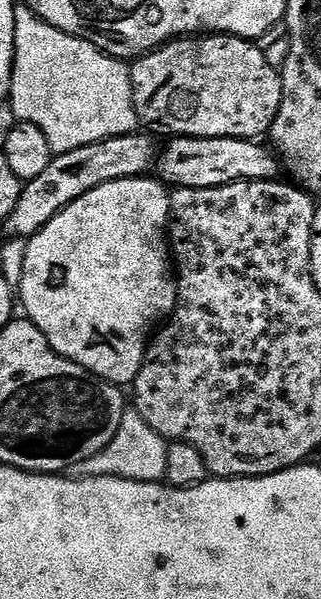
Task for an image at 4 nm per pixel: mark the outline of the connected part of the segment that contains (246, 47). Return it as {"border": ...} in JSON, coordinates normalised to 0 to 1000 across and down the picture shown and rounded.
{"border":[[[651,55],[636,62],[567,62],[439,93],[411,107],[402,127],[414,144],[414,174],[430,200],[467,220],[505,219],[514,229],[654,232],[732,229],[798,232],[835,227],[869,189],[882,162],[875,120],[838,107],[838,98],[801,80],[798,70],[748,65],[741,58]]]}

